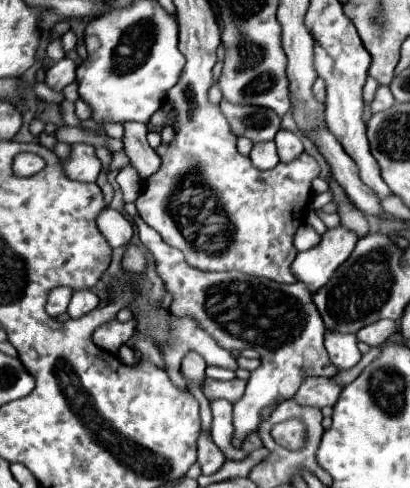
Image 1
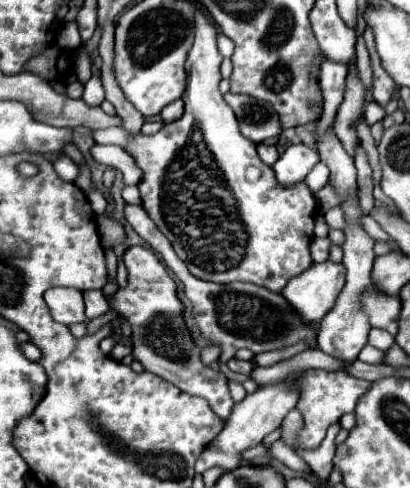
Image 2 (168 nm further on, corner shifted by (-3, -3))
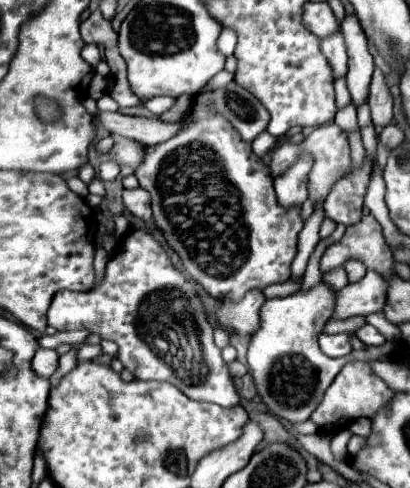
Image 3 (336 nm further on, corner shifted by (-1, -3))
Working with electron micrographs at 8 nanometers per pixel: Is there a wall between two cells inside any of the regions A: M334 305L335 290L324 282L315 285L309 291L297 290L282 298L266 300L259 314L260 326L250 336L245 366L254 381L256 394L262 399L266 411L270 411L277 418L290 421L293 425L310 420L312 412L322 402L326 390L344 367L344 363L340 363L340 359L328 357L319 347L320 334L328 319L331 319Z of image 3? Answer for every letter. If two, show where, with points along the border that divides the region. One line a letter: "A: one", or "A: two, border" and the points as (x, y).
A: one

